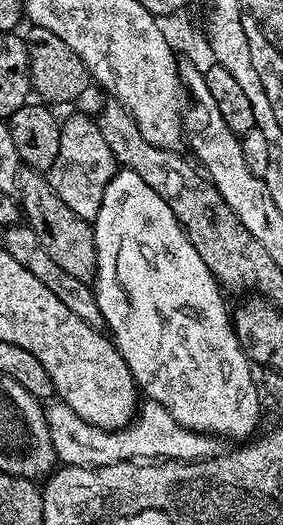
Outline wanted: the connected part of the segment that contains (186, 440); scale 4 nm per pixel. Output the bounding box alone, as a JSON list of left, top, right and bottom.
[46,399,223,466]

